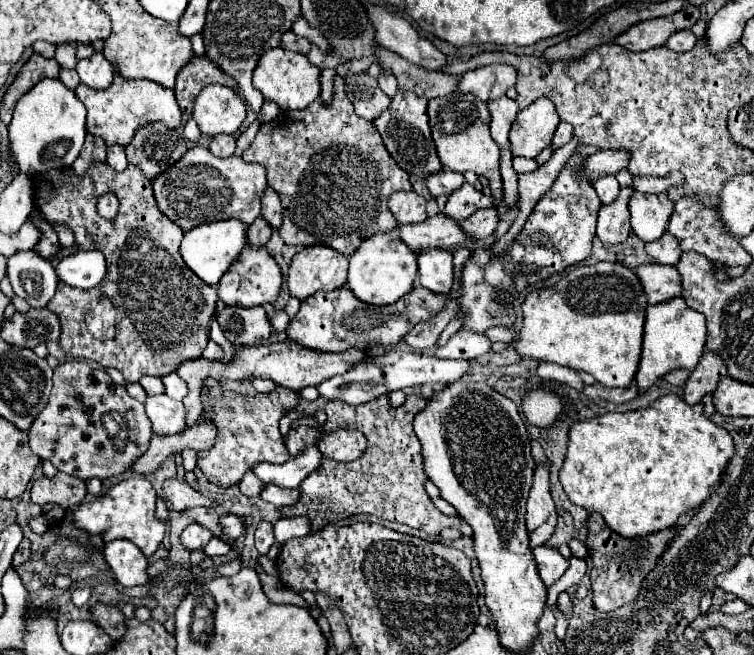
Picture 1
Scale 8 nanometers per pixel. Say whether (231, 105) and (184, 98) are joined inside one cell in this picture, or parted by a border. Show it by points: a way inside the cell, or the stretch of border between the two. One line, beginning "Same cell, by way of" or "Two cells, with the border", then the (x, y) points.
Two cells, with the border (191, 117), (195, 99), (197, 99), (199, 93), (205, 87), (212, 84), (221, 84), (237, 91)

